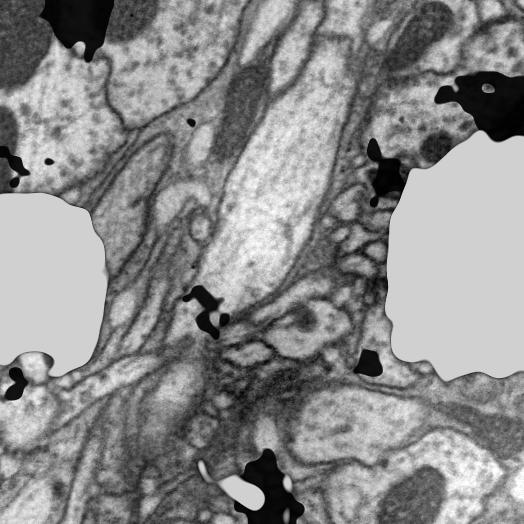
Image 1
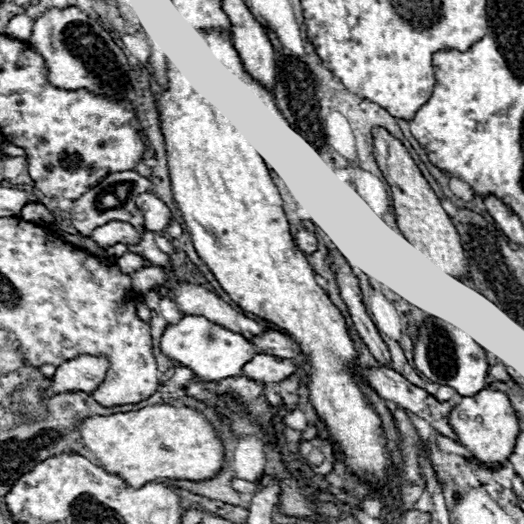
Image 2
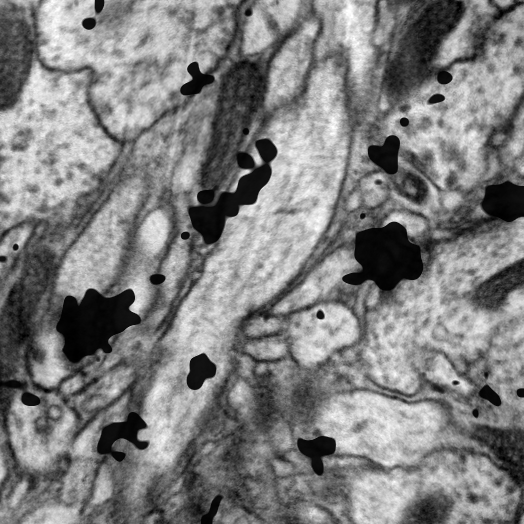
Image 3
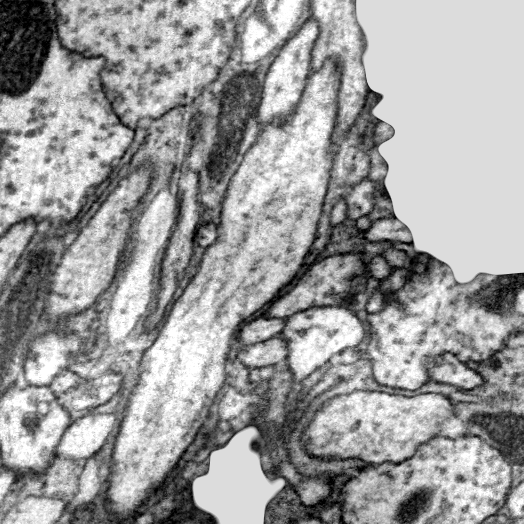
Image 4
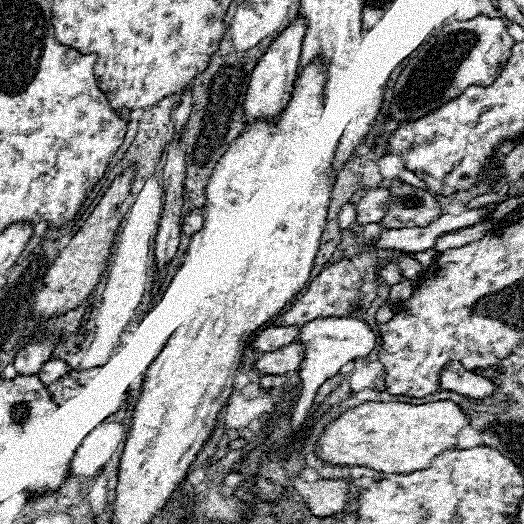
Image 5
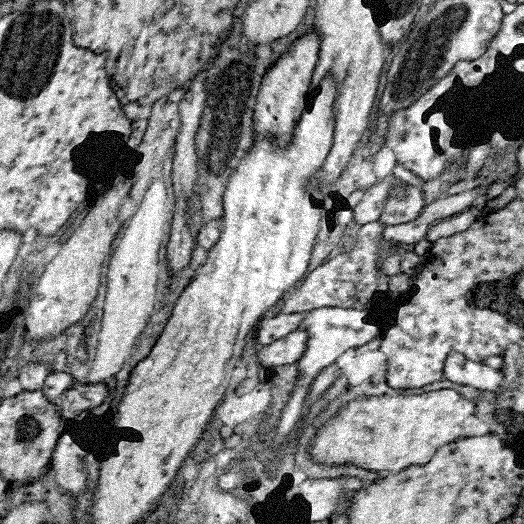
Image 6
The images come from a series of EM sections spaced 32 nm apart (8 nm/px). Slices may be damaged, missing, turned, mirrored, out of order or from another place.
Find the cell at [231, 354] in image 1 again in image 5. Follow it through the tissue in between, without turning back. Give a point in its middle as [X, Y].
[288, 359]

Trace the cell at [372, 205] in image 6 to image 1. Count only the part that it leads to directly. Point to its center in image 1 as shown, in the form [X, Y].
[347, 205]

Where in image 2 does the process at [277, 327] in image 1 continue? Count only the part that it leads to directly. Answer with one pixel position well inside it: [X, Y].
[214, 353]

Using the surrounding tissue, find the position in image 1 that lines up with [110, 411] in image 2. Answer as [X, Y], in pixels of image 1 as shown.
[402, 392]

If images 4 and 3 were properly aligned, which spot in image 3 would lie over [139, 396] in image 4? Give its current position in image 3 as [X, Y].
[150, 390]

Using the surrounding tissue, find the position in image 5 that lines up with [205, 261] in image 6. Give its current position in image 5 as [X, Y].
[190, 250]

